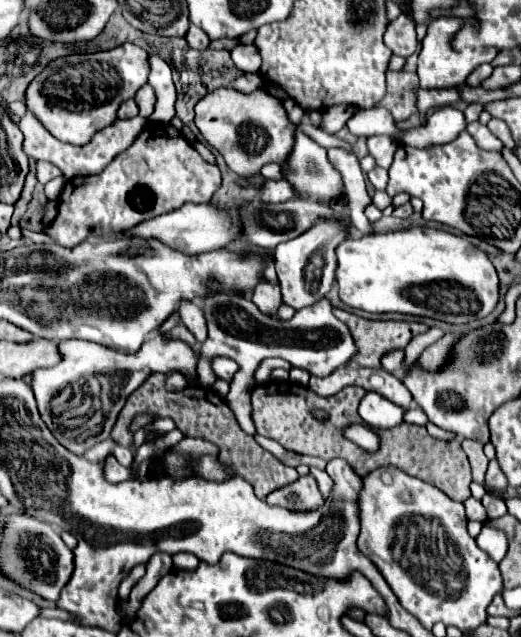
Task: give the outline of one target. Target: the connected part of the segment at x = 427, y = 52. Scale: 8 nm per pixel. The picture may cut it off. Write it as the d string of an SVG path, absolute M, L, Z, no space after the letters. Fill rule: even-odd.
M438 18L428 26L428 32L422 40L422 50L418 56L418 78L420 78L420 86L424 90L454 88L458 84L464 84L468 74L474 68L478 68L484 62L492 62L494 56L498 54L498 50L492 50L492 48L476 48L470 52L454 54L454 50L450 46L450 38L456 30L460 30L460 26L464 26L464 22L468 22L468 20L466 18Z

